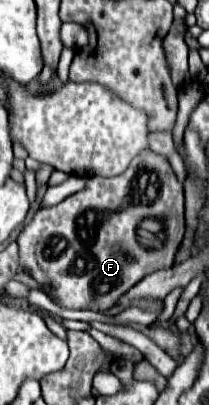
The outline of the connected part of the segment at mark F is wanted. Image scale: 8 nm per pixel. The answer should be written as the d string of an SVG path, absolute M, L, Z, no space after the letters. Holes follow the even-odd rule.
M144 151L144 153L140 153L140 155L136 155L136 157L132 159L130 167L128 167L124 173L114 175L114 177L100 177L100 175L88 177L88 179L86 179L86 187L84 187L82 191L78 191L78 193L66 197L62 203L58 203L58 205L54 205L54 207L50 207L50 209L40 209L40 211L34 215L34 219L20 231L16 243L18 243L18 249L20 249L20 263L26 267L26 271L30 273L30 277L36 279L36 281L48 291L48 297L50 297L54 303L58 301L58 305L62 305L62 307L66 307L66 309L108 311L108 309L112 309L112 307L118 303L118 299L120 299L122 295L126 295L142 277L146 277L148 273L154 273L154 271L158 271L158 269L168 269L168 267L174 263L174 253L176 253L176 249L178 249L182 237L184 237L184 187L182 187L182 183L178 181L178 177L176 177L176 173L174 173L174 169L170 167L170 163L168 163L166 157L162 157L162 155L154 153L154 151ZM146 217L150 217L150 219L154 219L154 221L160 221L162 225L154 223L154 225L142 227L140 223L142 223Z

